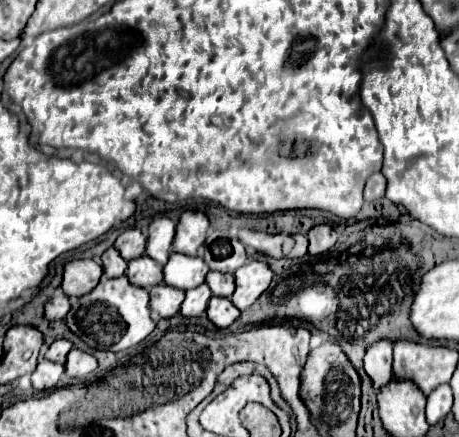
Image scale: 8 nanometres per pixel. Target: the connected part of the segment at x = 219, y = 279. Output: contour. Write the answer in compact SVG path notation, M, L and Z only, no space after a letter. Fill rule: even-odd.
M209 272L205 280L213 292L213 296L225 296L229 298L235 290L235 276L233 274L221 274L221 272Z

